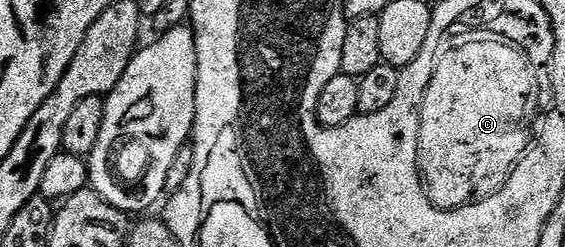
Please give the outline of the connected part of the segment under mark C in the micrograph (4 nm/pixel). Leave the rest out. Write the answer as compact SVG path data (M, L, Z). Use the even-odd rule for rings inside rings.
M471 44L457 52L439 54L433 82L429 82L429 90L423 95L417 142L417 148L423 148L419 168L428 176L426 183L436 205L454 207L501 186L511 162L523 152L523 144L527 144L527 124L531 124L534 104L544 99L545 89L537 80L539 76L529 74L527 62L517 52L499 44ZM455 92L463 92L463 100L455 100Z

